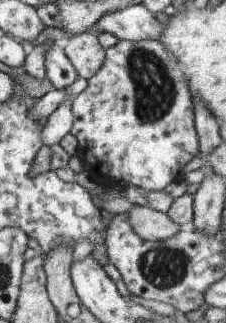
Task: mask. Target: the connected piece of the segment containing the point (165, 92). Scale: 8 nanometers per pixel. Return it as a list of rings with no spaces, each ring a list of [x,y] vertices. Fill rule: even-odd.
[[[119,40],[106,51],[100,71],[88,80],[87,88],[72,105],[75,122],[70,134],[77,139],[75,161],[93,181],[114,189],[134,185],[143,192],[163,191],[199,153],[193,102],[181,63],[159,41]]]

